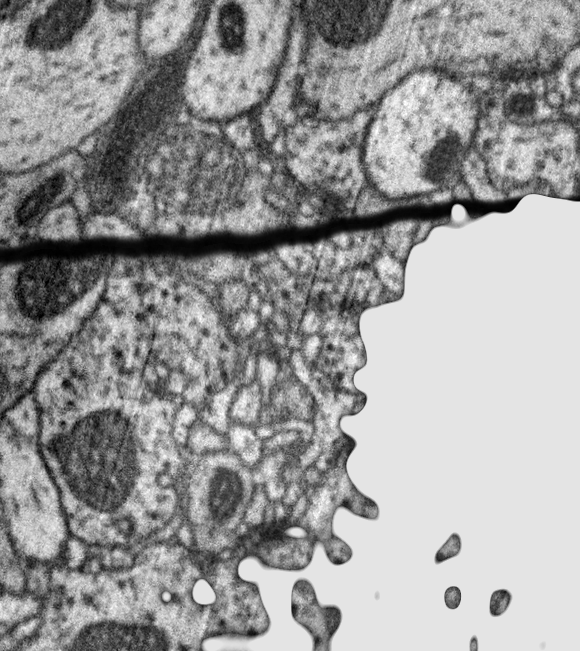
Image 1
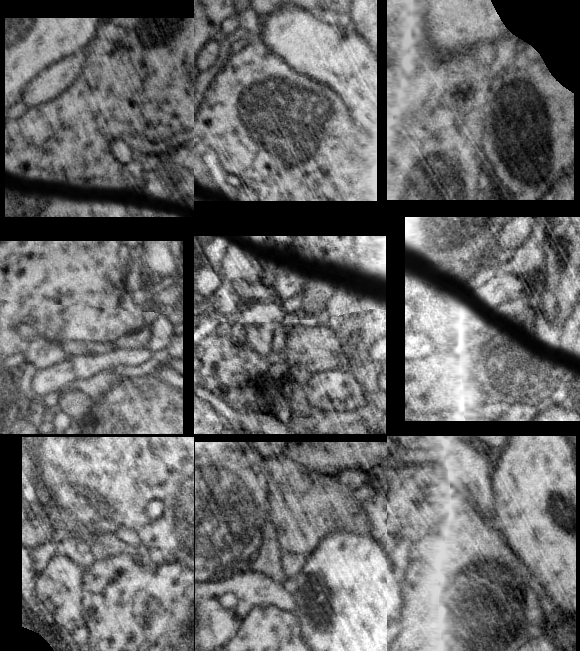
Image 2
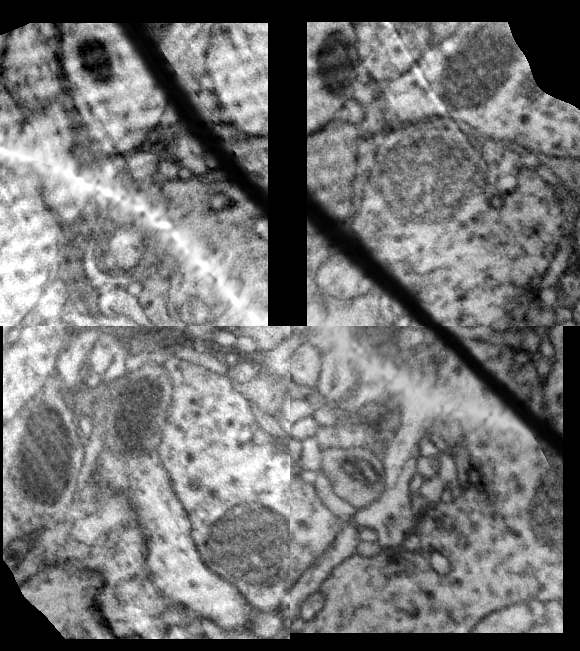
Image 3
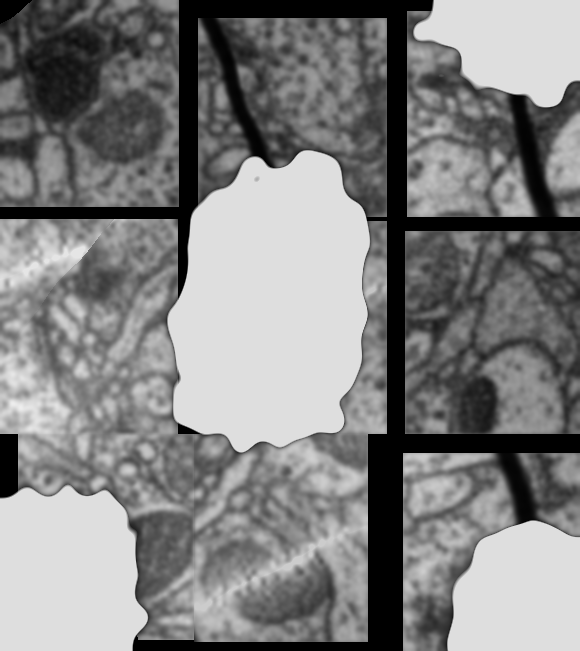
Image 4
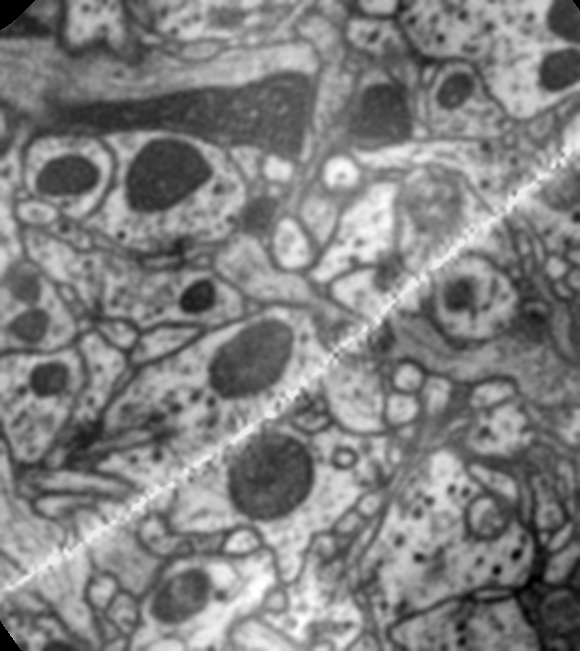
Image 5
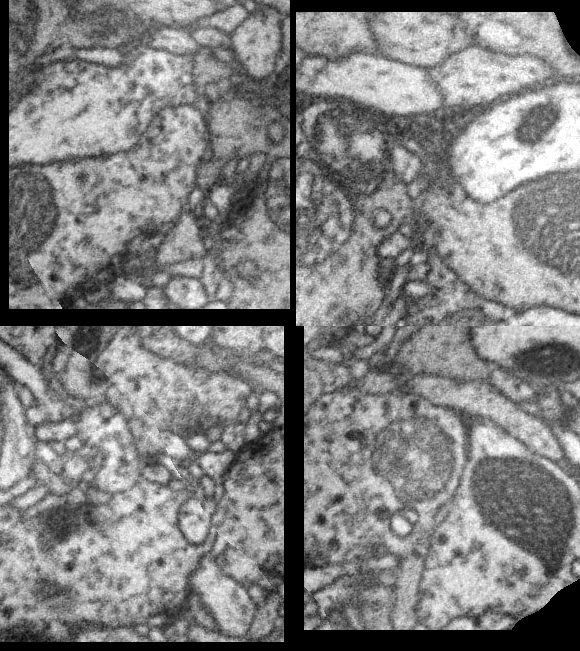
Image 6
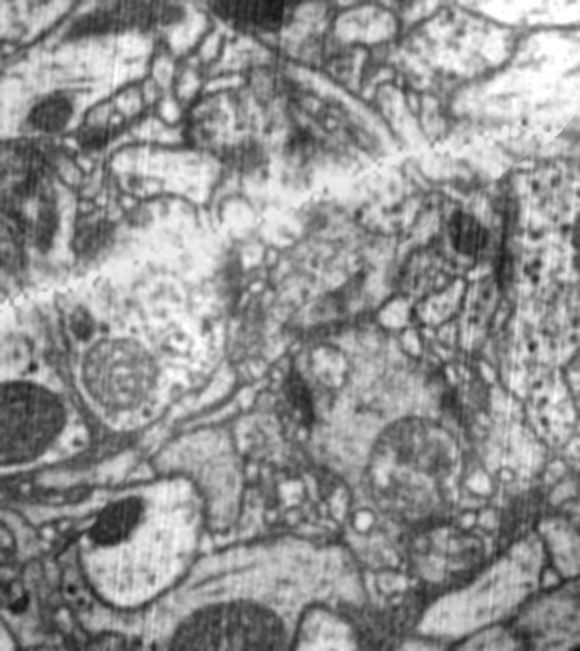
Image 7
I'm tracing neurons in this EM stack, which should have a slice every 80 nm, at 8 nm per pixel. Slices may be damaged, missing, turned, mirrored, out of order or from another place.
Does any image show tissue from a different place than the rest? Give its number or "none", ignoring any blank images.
5

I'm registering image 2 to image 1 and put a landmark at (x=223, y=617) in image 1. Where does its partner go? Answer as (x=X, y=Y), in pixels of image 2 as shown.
(x=111, y=115)

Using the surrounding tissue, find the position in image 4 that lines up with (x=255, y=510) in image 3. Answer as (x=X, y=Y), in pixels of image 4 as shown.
(x=249, y=614)

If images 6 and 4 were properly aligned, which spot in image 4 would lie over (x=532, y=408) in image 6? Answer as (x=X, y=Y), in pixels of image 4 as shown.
(x=429, y=395)

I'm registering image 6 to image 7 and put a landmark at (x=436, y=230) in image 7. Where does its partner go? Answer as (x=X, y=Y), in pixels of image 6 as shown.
(x=111, y=352)

